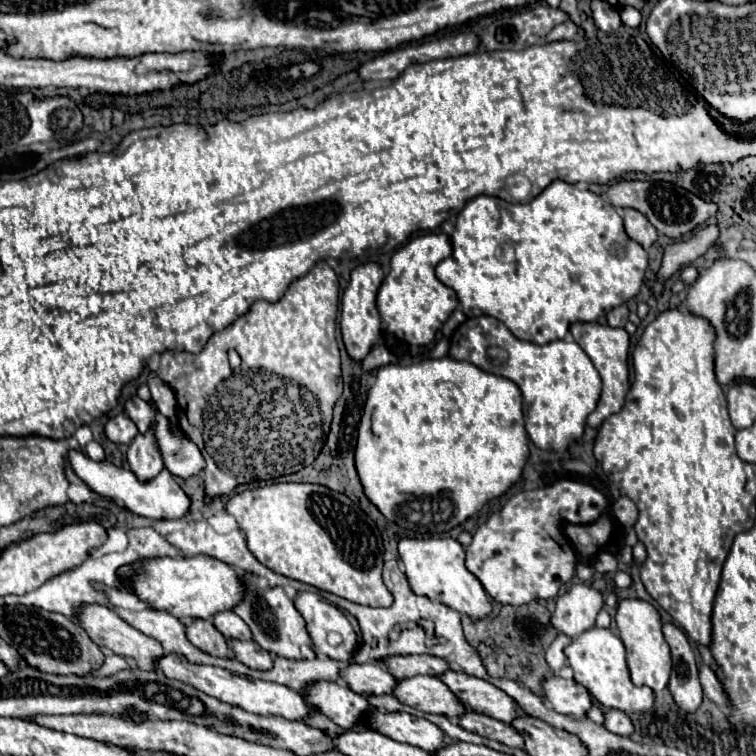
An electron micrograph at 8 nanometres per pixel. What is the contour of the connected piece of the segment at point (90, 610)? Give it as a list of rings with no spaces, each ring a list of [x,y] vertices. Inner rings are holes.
[[[99,604],[83,606],[81,612],[79,612],[79,616],[75,616],[75,622],[89,634],[89,638],[91,638],[97,646],[109,648],[109,650],[113,650],[113,652],[119,654],[119,656],[125,656],[125,658],[135,660],[137,668],[141,668],[141,670],[145,670],[145,672],[153,672],[153,670],[157,668],[155,662],[165,656],[163,646],[161,646],[155,638],[145,636],[143,632],[131,628],[131,626],[129,626],[127,622],[123,622],[113,610],[109,610],[109,608],[105,608],[105,606],[99,606]]]

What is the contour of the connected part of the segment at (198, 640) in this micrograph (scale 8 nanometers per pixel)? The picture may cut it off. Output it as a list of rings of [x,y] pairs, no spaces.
[[[197,620],[187,626],[187,638],[193,646],[199,650],[217,656],[217,658],[229,658],[229,644],[223,638],[223,634],[209,622],[209,620]]]

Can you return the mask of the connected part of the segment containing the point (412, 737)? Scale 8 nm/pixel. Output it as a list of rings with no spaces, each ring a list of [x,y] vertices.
[[[371,710],[369,724],[371,728],[389,736],[395,742],[411,744],[427,752],[437,752],[447,744],[447,734],[439,726],[405,712],[383,714],[379,710]]]

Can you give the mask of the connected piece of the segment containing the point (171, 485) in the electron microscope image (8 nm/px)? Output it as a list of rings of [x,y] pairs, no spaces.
[[[69,450],[67,454],[75,474],[99,496],[111,498],[117,504],[125,506],[127,510],[131,510],[137,516],[145,516],[151,520],[159,520],[159,518],[181,518],[183,514],[187,514],[189,510],[189,498],[185,496],[185,492],[181,490],[181,486],[173,480],[171,472],[167,468],[163,468],[155,478],[147,480],[147,482],[137,482],[137,476],[129,470],[129,468],[119,468],[107,460],[91,460],[85,452],[81,450]]]

